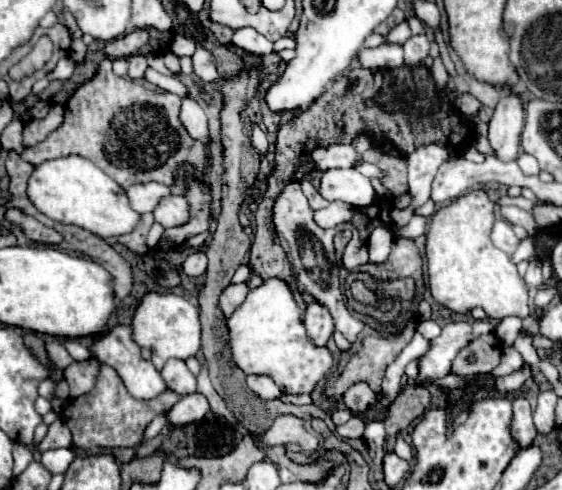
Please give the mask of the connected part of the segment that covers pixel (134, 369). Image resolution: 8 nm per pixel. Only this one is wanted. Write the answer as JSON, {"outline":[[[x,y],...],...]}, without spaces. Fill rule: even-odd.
{"outline":[[[115,326],[111,332],[107,332],[101,338],[97,338],[91,350],[93,350],[93,356],[97,360],[101,360],[103,364],[107,364],[107,366],[117,370],[117,374],[123,378],[123,382],[125,382],[125,386],[127,386],[127,390],[129,390],[129,394],[133,398],[137,398],[137,400],[151,400],[151,398],[163,394],[165,390],[169,390],[165,380],[161,378],[161,372],[151,362],[141,358],[141,348],[133,340],[131,326]]]}

